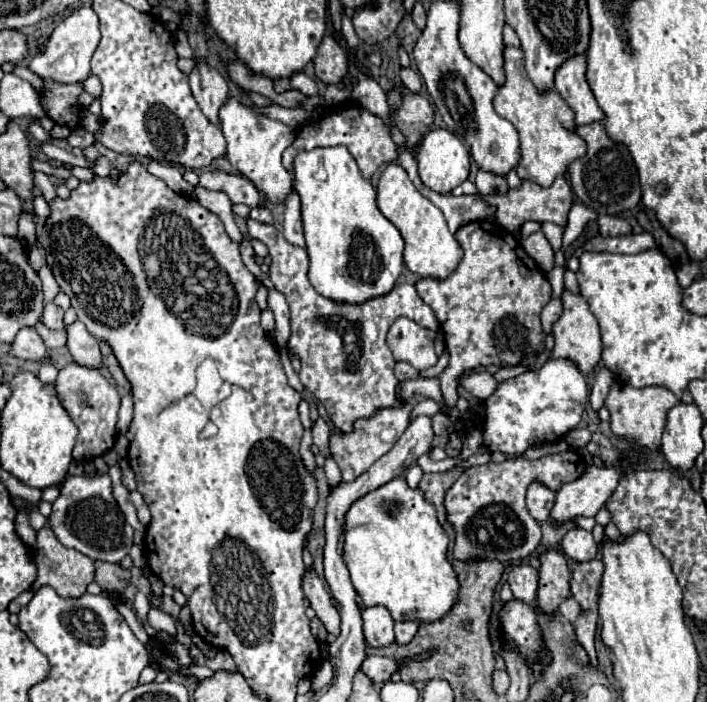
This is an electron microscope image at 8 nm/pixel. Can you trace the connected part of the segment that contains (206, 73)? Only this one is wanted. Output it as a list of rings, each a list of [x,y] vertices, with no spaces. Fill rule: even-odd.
[[[198,63],[198,67],[190,73],[190,87],[194,99],[198,101],[202,113],[216,125],[220,125],[218,111],[228,99],[228,83],[226,79],[206,63]]]

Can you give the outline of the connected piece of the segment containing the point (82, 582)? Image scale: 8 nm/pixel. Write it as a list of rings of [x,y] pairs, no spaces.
[[[44,525],[38,531],[38,541],[36,541],[36,567],[38,567],[38,577],[36,577],[34,585],[32,585],[34,591],[38,591],[42,585],[50,585],[62,597],[80,597],[82,593],[86,593],[88,583],[94,581],[94,561],[90,557],[86,557],[84,553],[76,551],[76,549],[64,547],[56,539],[54,531],[48,525]]]

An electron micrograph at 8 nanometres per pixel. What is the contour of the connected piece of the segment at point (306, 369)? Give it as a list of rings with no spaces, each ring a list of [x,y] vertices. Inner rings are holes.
[[[252,217],[246,219],[250,239],[262,241],[272,257],[270,279],[274,287],[286,297],[290,305],[292,337],[288,347],[298,355],[302,369],[300,383],[324,403],[334,427],[350,431],[352,423],[360,417],[372,417],[378,407],[392,407],[396,403],[394,389],[394,357],[386,345],[386,333],[398,317],[414,317],[414,321],[428,329],[438,329],[432,309],[418,297],[414,285],[396,285],[388,295],[370,299],[362,305],[336,303],[316,293],[308,281],[308,253],[302,247],[288,243],[282,231],[274,225],[260,223]]]

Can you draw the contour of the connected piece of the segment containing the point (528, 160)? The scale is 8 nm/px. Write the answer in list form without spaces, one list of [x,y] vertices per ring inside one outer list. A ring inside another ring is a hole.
[[[516,47],[504,49],[506,59],[506,83],[498,89],[498,95],[494,99],[494,107],[500,117],[508,119],[518,135],[520,135],[520,163],[516,167],[516,173],[520,179],[534,181],[542,187],[550,187],[552,181],[558,175],[564,175],[568,171],[568,165],[586,155],[586,141],[576,133],[574,113],[572,109],[562,101],[562,97],[556,91],[542,93],[534,87],[534,83],[528,79],[524,69],[524,53]]]

